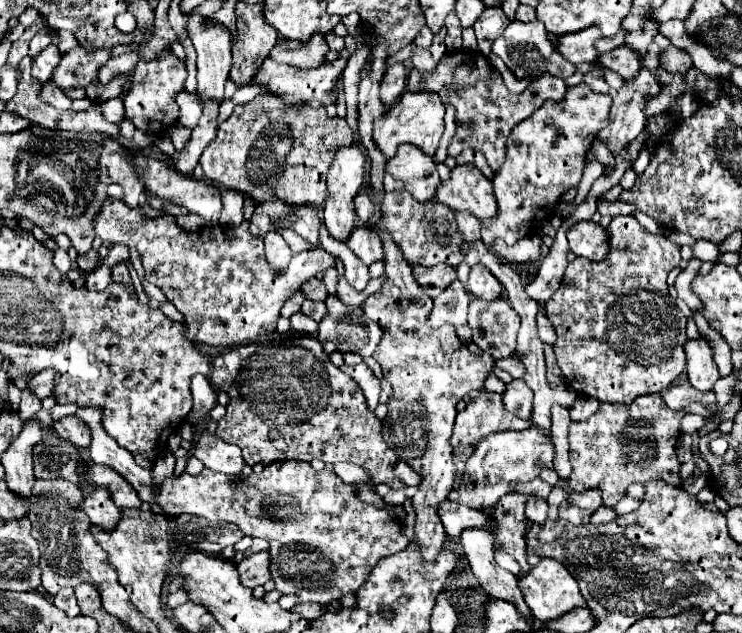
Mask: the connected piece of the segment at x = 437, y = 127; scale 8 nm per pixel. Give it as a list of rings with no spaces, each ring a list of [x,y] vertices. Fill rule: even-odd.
[[[403,92],[399,102],[395,102],[385,116],[375,120],[373,138],[379,150],[385,154],[385,158],[395,156],[395,150],[399,148],[399,144],[405,144],[405,142],[411,142],[419,146],[425,154],[433,156],[439,144],[439,138],[443,134],[443,116],[445,116],[445,106],[435,92],[417,92],[417,94]]]

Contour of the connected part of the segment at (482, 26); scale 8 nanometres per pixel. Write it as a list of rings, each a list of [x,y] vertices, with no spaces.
[[[487,8],[481,18],[477,18],[477,22],[473,24],[477,42],[479,42],[479,54],[489,56],[491,54],[491,42],[501,36],[501,32],[507,28],[509,20],[505,18],[501,8]]]

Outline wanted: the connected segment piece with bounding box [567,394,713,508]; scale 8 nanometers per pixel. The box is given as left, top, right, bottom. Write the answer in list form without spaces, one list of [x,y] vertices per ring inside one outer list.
[[[649,394],[649,396],[637,398],[629,406],[601,404],[597,414],[593,414],[591,418],[587,418],[583,422],[571,422],[571,426],[569,426],[569,460],[573,466],[573,472],[567,478],[567,486],[573,492],[585,492],[585,490],[593,490],[593,488],[601,490],[603,504],[607,508],[613,508],[621,498],[625,498],[627,486],[633,482],[645,484],[647,480],[657,480],[661,476],[663,482],[669,482],[673,486],[681,486],[679,484],[681,462],[675,456],[675,448],[677,448],[677,440],[679,440],[679,424],[687,412],[695,412],[695,414],[703,414],[703,416],[713,414],[713,412],[705,410],[701,404],[691,404],[689,408],[675,412],[665,406],[665,402],[661,400],[659,394]]]

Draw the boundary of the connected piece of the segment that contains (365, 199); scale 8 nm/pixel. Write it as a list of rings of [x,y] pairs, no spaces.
[[[357,192],[355,196],[355,210],[357,210],[357,216],[363,220],[363,222],[371,222],[373,220],[373,214],[375,214],[375,206],[369,198],[367,192]]]

